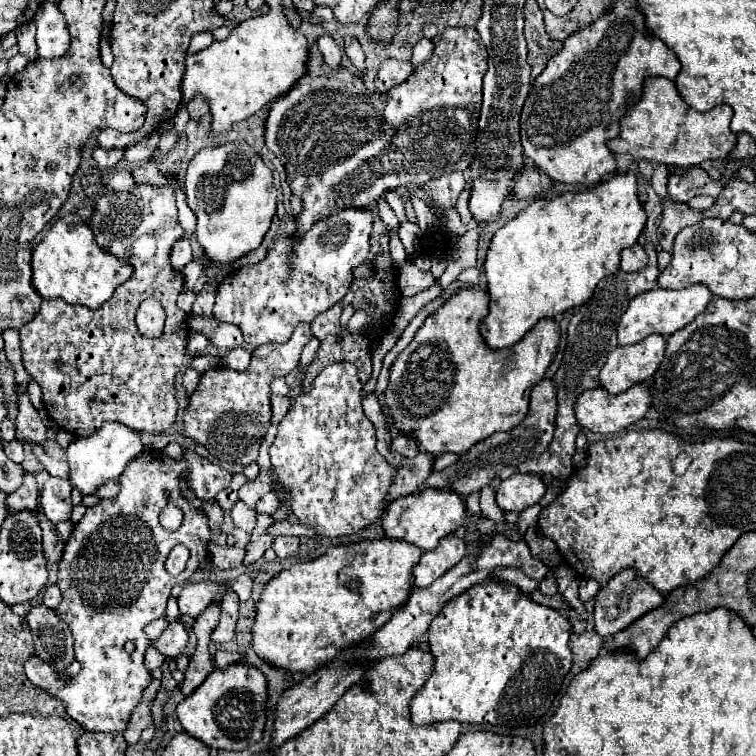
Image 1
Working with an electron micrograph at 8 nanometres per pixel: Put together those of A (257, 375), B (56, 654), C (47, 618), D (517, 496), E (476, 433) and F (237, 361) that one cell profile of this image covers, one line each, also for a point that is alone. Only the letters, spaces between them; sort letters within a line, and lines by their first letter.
A
B C
D
E
F

